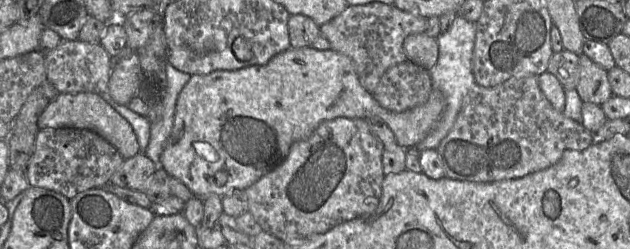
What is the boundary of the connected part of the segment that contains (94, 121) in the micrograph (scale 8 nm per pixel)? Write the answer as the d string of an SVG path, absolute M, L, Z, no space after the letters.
M96 92L60 93L39 116L37 126L39 130L63 127L89 129L112 144L124 159L132 158L140 152L132 126Z

